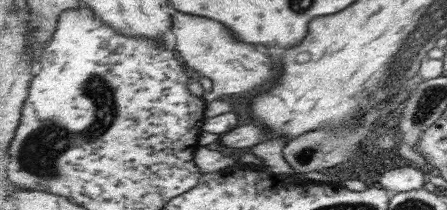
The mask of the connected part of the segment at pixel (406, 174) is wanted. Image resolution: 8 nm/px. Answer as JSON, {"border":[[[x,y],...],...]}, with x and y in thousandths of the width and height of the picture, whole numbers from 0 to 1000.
{"border":[[[928,786],[888,790],[870,824],[852,824],[848,871],[875,924],[935,905],[957,886],[957,848],[942,805]]]}

